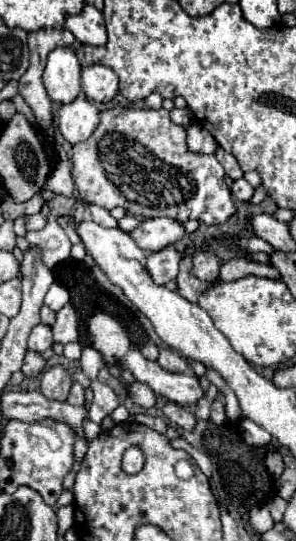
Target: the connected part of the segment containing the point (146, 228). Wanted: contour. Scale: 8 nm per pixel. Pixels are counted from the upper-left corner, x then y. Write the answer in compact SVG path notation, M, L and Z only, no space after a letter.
M159 217L159 219L143 219L133 231L129 231L129 235L145 253L149 251L155 253L179 241L185 235L185 229L175 219Z

